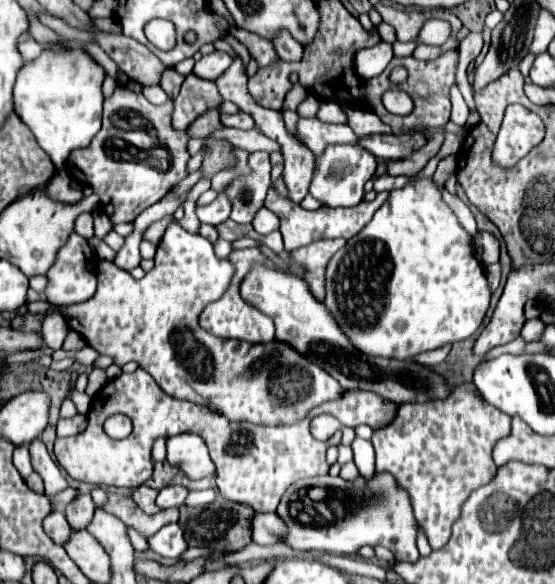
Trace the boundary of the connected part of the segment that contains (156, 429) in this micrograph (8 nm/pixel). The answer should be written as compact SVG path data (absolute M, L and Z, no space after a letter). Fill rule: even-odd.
M137 368L133 374L121 374L119 378L111 380L105 388L101 388L93 400L91 400L91 408L87 412L87 428L77 434L77 436L69 436L69 438L57 438L55 440L55 458L61 464L61 468L65 468L65 472L73 478L73 480L81 480L93 486L121 486L121 488L135 488L145 484L151 478L153 472L153 464L151 464L151 446L153 440L157 436L177 436L183 432L191 432L191 434L199 434L211 454L211 460L217 466L217 488L219 492L233 502L239 504L247 504L251 506L255 512L275 512L277 504L281 500L281 496L285 494L285 490L295 484L297 480L303 478L311 478L311 476L319 476L319 474L327 474L329 472L329 464L325 460L325 452L329 446L339 444L341 442L341 434L333 434L329 440L319 442L311 436L309 432L309 422L311 418L319 416L319 414L331 414L335 416L341 424L345 426L359 426L359 424L369 424L371 428L381 428L383 424L389 424L395 416L395 404L393 402L385 402L381 396L373 396L371 392L357 392L357 394L345 394L339 400L333 400L329 404L321 404L317 408L313 408L313 412L309 412L309 416L293 426L253 426L249 422L229 422L225 416L215 414L213 410L209 410L207 406L199 406L193 404L189 400L179 400L173 398L165 392L161 392L161 388L157 386L157 382L141 368ZM111 414L125 414L127 418L131 418L133 422L133 432L123 438L123 440L113 440L105 434L103 430L103 422L111 416Z

